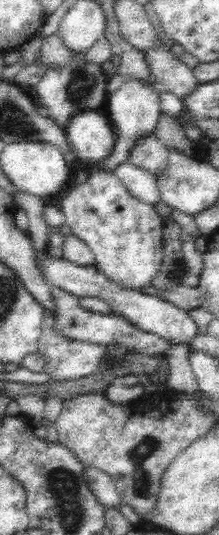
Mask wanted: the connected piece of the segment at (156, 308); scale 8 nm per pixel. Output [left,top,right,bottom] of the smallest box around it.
[36,255,200,344]

